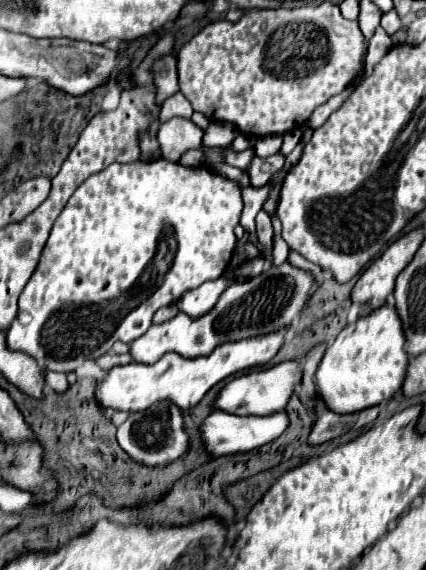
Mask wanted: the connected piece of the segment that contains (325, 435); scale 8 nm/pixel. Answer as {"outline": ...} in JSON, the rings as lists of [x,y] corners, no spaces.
{"outline":[[[317,397],[317,423],[309,435],[309,445],[321,445],[345,435],[351,429],[361,429],[375,421],[377,413],[379,407],[369,407],[367,411],[359,411],[359,415],[335,415],[329,413],[323,399]]]}

